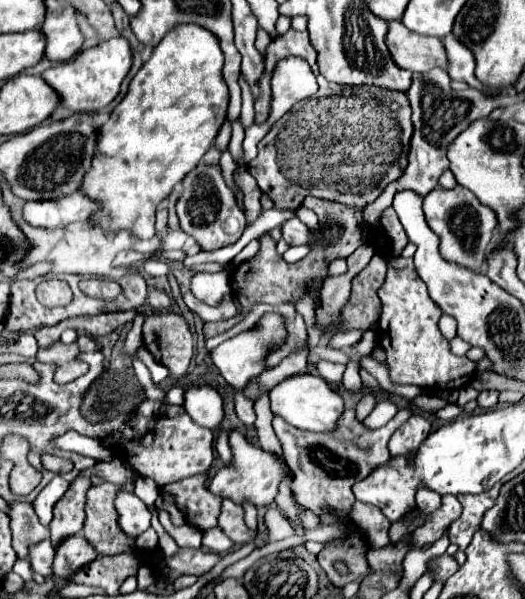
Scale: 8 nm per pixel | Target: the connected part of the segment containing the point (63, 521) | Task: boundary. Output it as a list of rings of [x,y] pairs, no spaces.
[[[77,478],[73,486],[65,492],[65,498],[57,502],[53,510],[53,520],[49,524],[53,548],[57,548],[65,538],[79,534],[85,520],[85,494],[89,486],[89,478]]]

